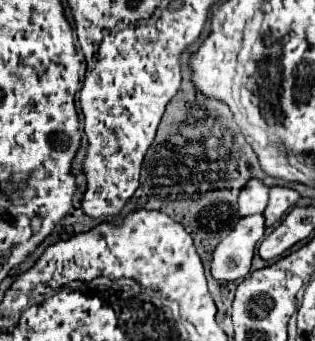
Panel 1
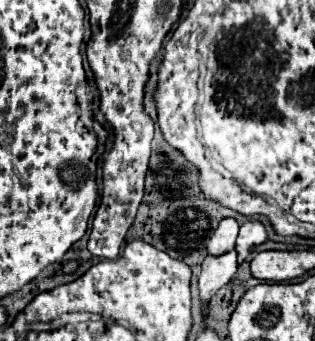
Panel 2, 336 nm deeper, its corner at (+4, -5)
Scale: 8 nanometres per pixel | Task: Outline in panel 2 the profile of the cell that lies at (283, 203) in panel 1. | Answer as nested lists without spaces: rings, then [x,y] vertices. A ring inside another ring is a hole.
[[[248,220],[240,226],[240,234],[236,238],[236,252],[238,252],[238,264],[246,260],[246,256],[260,244],[266,242],[266,228],[258,220]]]

